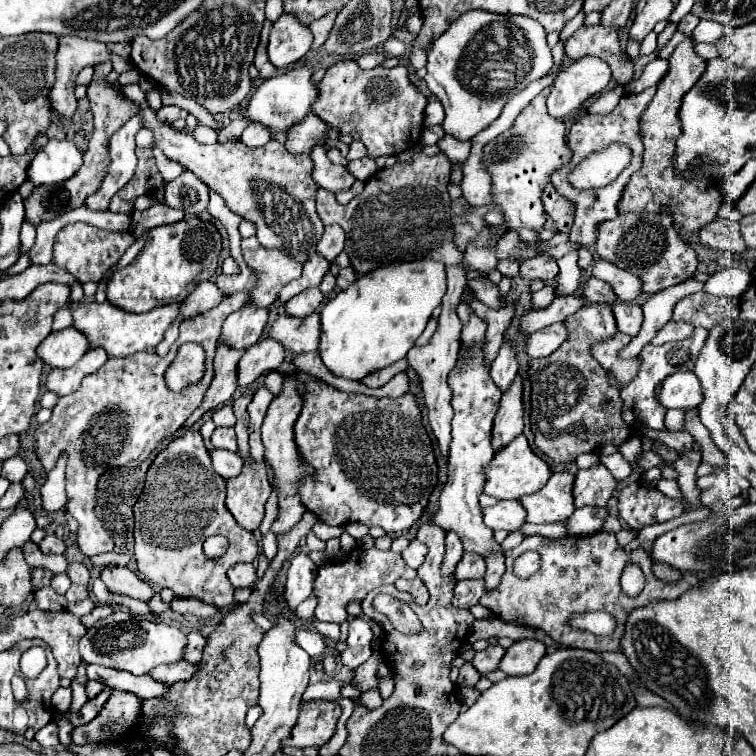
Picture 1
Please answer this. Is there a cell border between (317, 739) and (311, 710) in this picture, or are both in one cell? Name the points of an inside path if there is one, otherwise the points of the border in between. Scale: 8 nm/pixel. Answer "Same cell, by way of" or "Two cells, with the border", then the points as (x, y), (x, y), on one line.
Same cell, by way of (308, 734)

